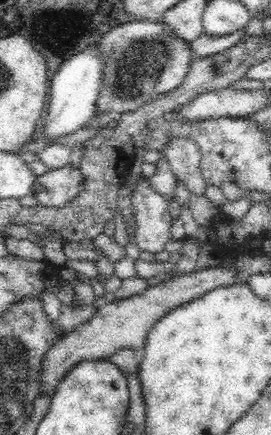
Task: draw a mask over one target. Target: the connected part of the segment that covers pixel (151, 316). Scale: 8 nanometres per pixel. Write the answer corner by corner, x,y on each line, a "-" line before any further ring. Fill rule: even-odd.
209,268
205,272
196,272
179,276
168,281
161,282
158,286
126,299
113,299
88,321
77,326
71,332
65,334
61,342
53,346
53,350
47,352
42,362
42,377
39,383
40,394
54,394
57,385
65,378
65,375
80,362
86,360
108,360
115,352
127,348
135,352
142,352
146,344
146,335
153,328
154,323
161,320
166,314
182,304
199,298
202,294
215,290
219,286
237,284
231,268

